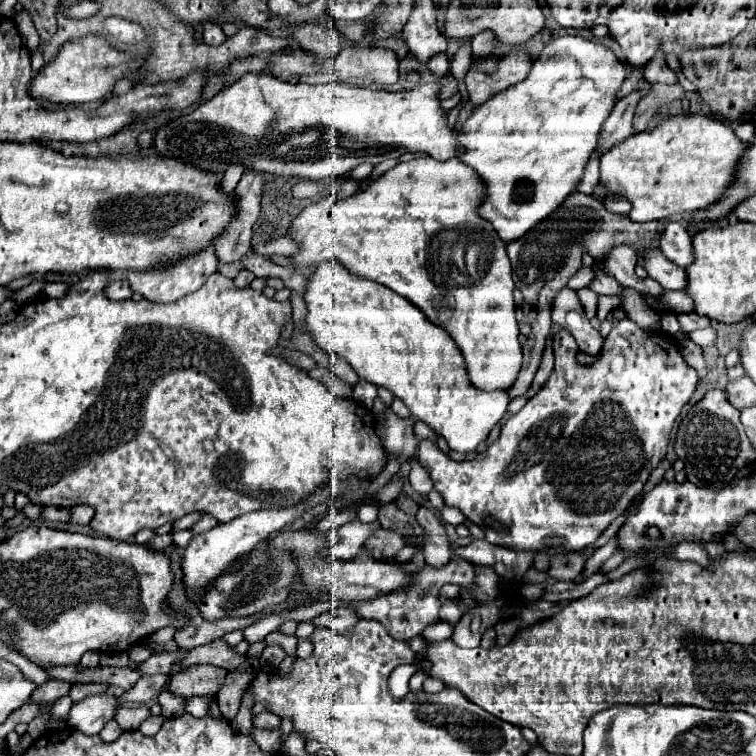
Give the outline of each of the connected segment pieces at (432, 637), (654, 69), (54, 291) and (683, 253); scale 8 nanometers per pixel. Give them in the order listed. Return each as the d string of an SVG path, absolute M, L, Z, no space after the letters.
M435 622L425 628L423 636L427 642L441 642L445 638L451 638L451 632L453 632L453 626L449 626L445 622Z
M659 46L659 48L657 48L655 58L647 64L647 70L645 70L645 80L649 80L649 82L661 82L661 84L678 83L675 72L673 72L671 68L667 68L663 46Z
M51 282L45 286L45 294L49 298L65 298L67 292L69 292L69 282Z
M667 222L659 234L661 252L677 266L687 266L693 262L693 246L691 234L679 222Z

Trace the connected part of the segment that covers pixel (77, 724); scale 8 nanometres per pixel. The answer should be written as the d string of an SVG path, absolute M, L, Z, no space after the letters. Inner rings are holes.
M97 694L81 700L79 704L73 704L69 712L69 726L83 732L85 736L99 734L101 728L113 718L117 708L117 698L111 694Z

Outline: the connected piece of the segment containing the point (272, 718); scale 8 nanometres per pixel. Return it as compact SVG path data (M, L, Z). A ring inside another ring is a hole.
M261 712L259 716L253 718L253 726L261 728L261 730L277 730L281 726L281 718L277 718L275 714L269 714L269 712Z

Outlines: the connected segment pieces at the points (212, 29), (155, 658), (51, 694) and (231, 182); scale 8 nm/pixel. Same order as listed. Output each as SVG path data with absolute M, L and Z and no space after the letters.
M203 22L203 42L205 44L211 44L211 46L217 46L225 40L225 34L221 30L219 24L215 22Z
M179 650L179 652L175 652L175 654L165 654L165 652L155 652L155 654L151 654L151 658L149 660L145 660L145 662L141 662L141 664L137 664L137 666L133 666L131 670L135 670L135 672L139 672L141 676L151 676L151 674L167 674L167 668L173 664L173 662L177 662L179 658L183 658L187 652L183 652L183 650Z
M51 680L49 684L43 684L35 690L37 692L31 694L31 702L53 702L69 692L69 684L65 680Z
M231 164L221 180L222 191L224 193L233 191L241 179L243 172L244 168L241 164Z

